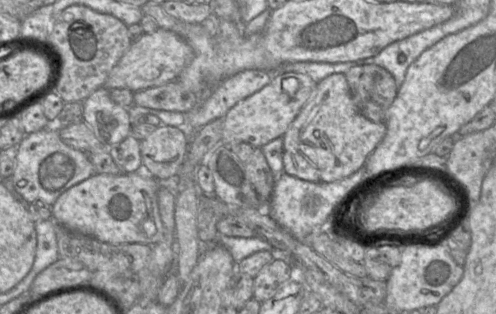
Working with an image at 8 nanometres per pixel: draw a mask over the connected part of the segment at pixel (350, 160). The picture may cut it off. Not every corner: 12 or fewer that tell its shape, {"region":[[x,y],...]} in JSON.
{"region":[[343,73],[317,82],[283,137],[283,172],[334,182],[386,133]]}

